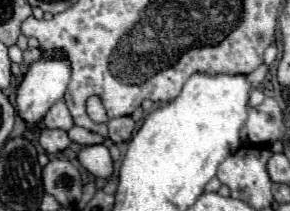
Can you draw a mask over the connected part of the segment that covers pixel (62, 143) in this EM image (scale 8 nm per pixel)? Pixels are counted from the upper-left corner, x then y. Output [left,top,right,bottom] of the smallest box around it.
[40,129,70,155]

